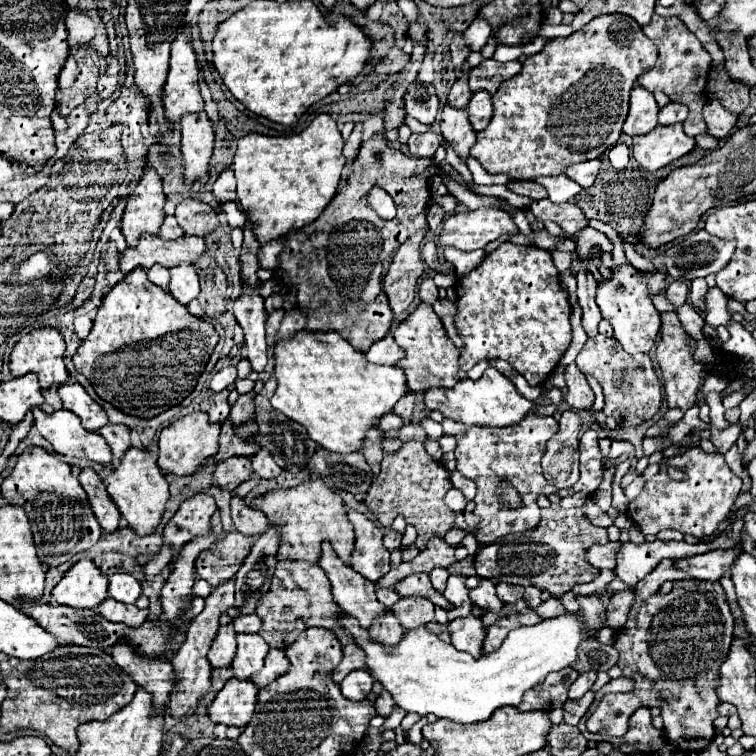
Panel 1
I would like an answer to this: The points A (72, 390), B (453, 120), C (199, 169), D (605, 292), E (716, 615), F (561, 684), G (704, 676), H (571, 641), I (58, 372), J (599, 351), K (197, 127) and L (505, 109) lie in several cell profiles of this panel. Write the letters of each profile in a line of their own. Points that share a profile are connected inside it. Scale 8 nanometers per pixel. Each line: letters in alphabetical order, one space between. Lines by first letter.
A
B
C K
D
E G
F
H
I
J
L

